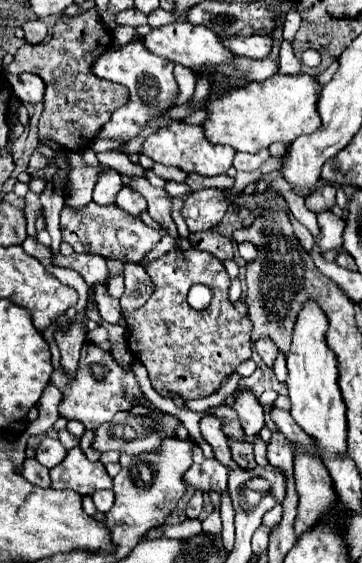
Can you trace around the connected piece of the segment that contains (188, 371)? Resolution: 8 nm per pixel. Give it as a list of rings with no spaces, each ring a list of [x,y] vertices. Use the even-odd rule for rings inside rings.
[[[172,250],[146,266],[156,286],[154,296],[142,308],[126,316],[126,342],[130,352],[146,366],[154,390],[162,396],[170,392],[180,394],[184,400],[210,396],[228,374],[252,356],[252,322],[248,316],[236,312],[228,298],[230,276],[218,270],[226,270],[224,264],[210,252],[200,250],[186,250],[184,256]],[[194,284],[204,284],[212,290],[212,302],[204,310],[194,310],[186,302],[186,294]]]

